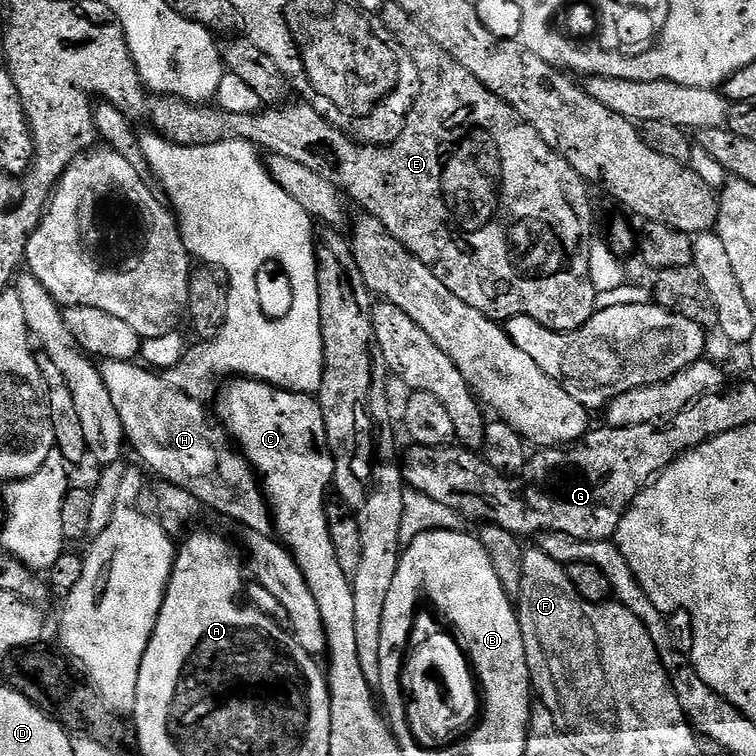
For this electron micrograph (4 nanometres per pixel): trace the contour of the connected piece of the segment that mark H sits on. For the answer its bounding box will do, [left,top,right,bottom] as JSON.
[98,360,273,536]

